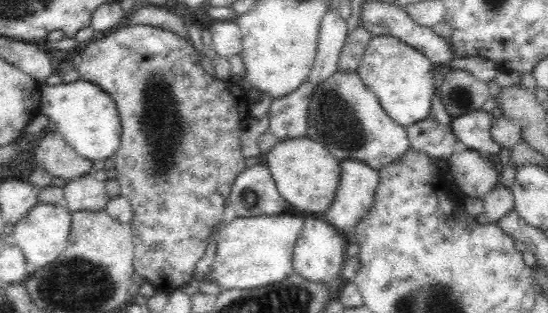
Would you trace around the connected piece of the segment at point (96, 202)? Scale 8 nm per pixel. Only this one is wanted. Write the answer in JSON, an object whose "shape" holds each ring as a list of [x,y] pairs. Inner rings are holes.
{"shape":[[[90,173],[68,180],[63,188],[64,203],[72,213],[101,210],[110,199],[105,182],[97,180]]]}

